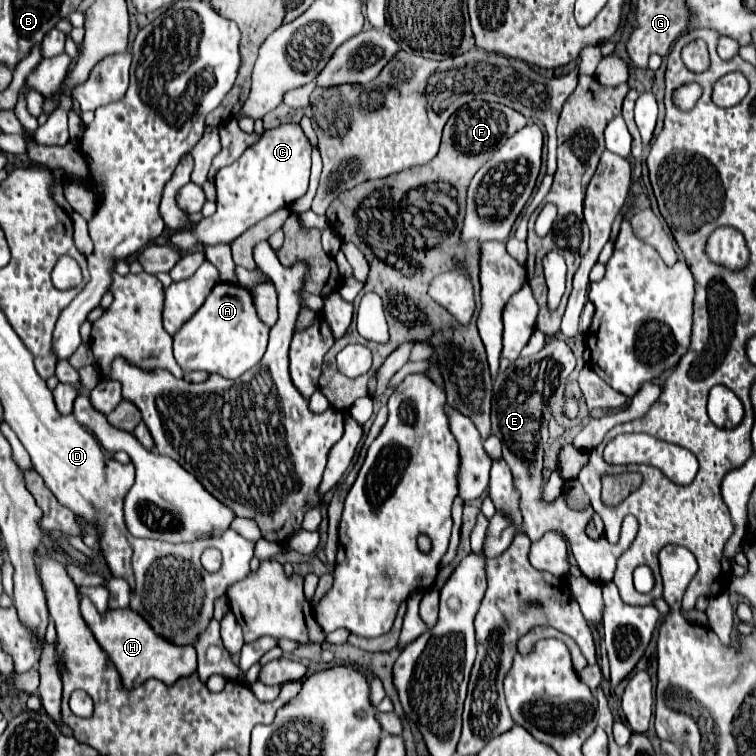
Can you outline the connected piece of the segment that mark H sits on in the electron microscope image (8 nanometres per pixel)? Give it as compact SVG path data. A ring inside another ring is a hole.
M82 598L80 614L84 622L88 624L88 628L92 630L100 648L104 648L108 660L116 666L124 688L128 690L138 688L142 682L150 678L162 680L164 684L170 686L176 680L196 672L196 650L194 648L176 646L176 644L168 644L166 640L160 640L160 636L156 636L152 628L148 628L146 620L142 616L136 616L136 612L132 612L130 608L106 610L104 614L100 614L88 598Z

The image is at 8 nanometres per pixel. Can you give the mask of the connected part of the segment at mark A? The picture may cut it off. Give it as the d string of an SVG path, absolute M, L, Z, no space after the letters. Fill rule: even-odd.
M218 284L208 294L202 308L174 334L174 358L184 372L204 370L216 372L224 378L238 378L264 356L268 330L270 328L260 322L252 296L246 288L236 284Z

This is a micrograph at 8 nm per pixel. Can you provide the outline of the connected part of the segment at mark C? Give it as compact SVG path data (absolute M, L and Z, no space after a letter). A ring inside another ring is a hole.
M286 124L274 130L266 130L258 142L254 142L250 148L244 150L244 154L230 166L222 168L216 174L216 190L218 190L218 200L216 200L216 212L210 218L202 218L198 224L178 230L170 236L170 244L182 252L188 252L198 244L208 246L208 244L230 244L234 242L240 234L244 234L250 226L256 222L264 220L266 216L274 214L278 208L288 208L296 198L304 196L308 190L308 178L310 178L310 142L304 136L302 128L298 124Z

